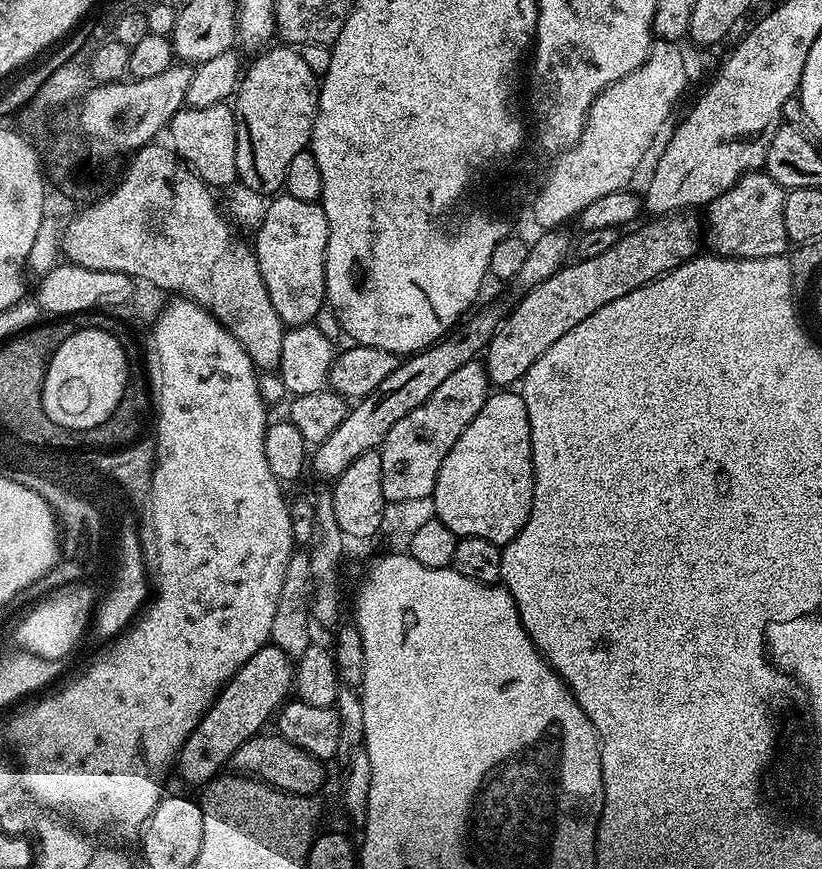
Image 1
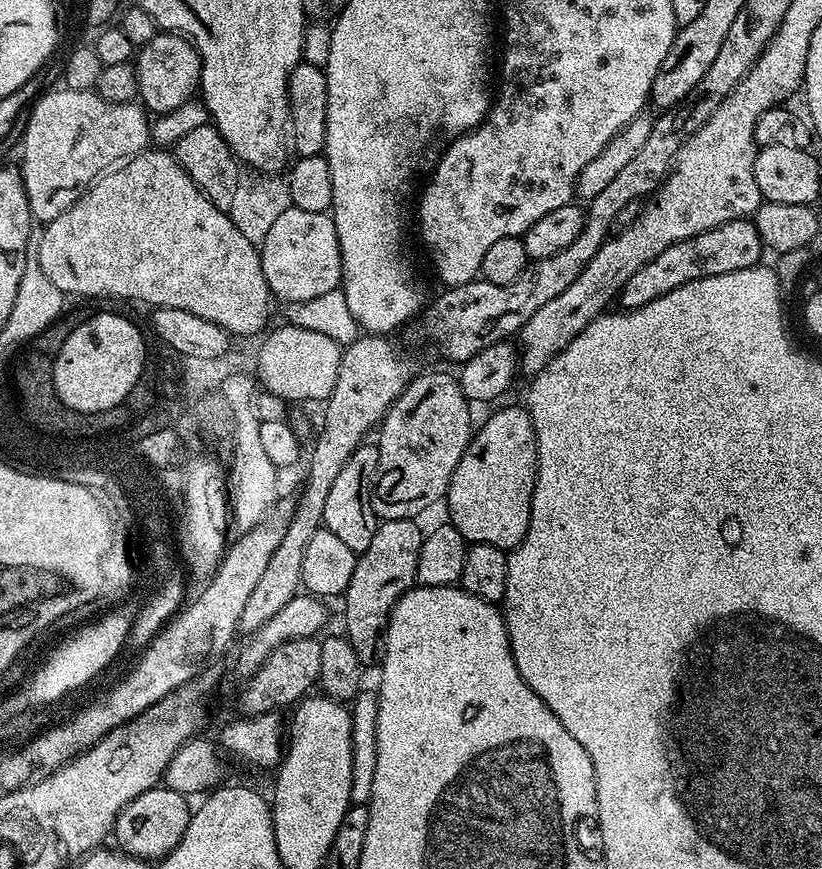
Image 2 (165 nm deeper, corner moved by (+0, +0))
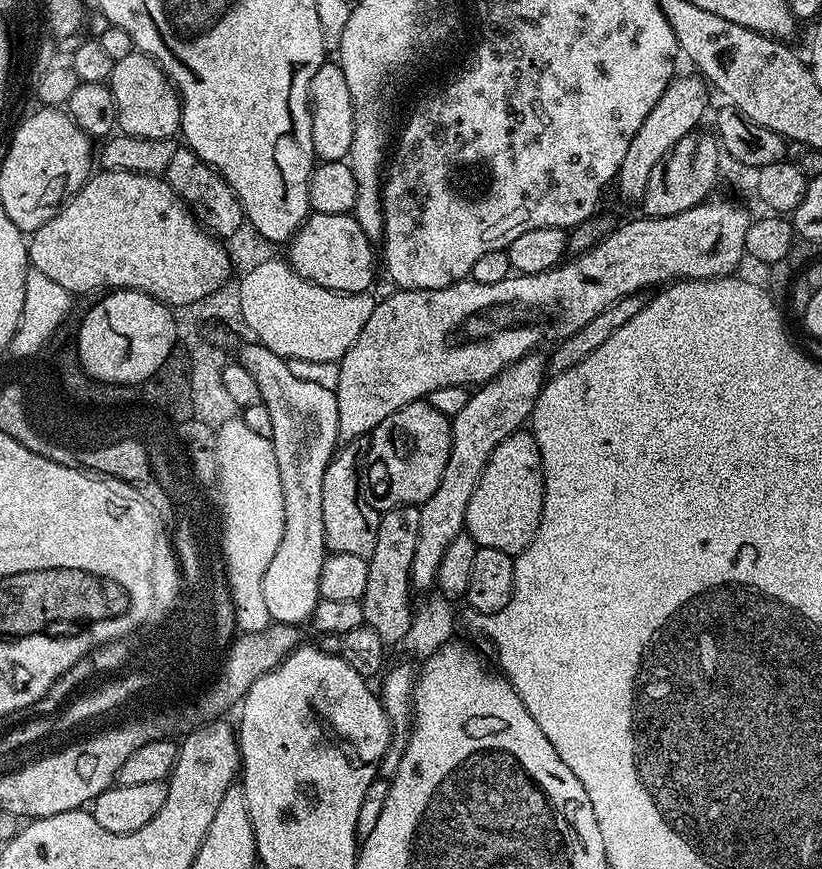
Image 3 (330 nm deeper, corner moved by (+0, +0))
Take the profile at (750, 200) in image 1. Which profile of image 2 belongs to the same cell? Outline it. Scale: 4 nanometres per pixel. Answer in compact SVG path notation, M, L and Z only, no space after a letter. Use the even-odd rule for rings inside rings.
M751 219L728 221L724 225L714 226L713 229L697 236L674 242L653 261L635 271L630 277L630 282L622 286L618 297L619 307L624 310L641 308L654 302L654 298L670 294L670 290L678 290L678 286L686 286L686 282L718 274L734 274L734 270L757 267L761 263L760 255L765 255L765 252L765 246L760 241L756 225Z

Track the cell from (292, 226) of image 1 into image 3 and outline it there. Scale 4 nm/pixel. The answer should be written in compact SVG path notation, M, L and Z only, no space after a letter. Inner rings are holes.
M312 212L287 245L286 259L299 276L335 292L367 292L376 280L378 252L355 215Z

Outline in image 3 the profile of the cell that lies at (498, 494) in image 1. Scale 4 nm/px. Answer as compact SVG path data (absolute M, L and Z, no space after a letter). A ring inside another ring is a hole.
M521 430L502 441L494 454L490 454L490 462L486 462L486 470L474 494L470 494L470 506L466 506L467 535L474 537L479 547L502 550L515 558L538 534L543 501L542 454L531 431Z

